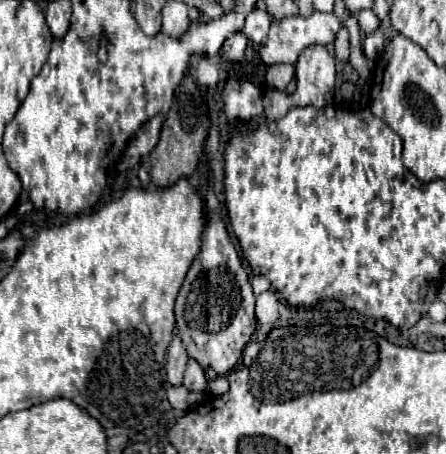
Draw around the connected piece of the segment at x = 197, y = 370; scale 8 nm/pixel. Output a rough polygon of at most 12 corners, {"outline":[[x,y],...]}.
{"outline":[[188,359],[184,387],[206,389],[206,375],[198,361]]}

